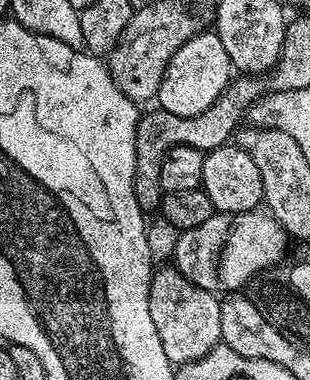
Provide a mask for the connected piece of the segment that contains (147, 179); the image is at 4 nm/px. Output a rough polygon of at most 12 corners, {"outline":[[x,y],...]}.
{"outline":[[236,75],[217,102],[181,118],[140,115],[135,193],[160,207],[161,162],[177,146],[206,154],[228,143],[265,87]]}

